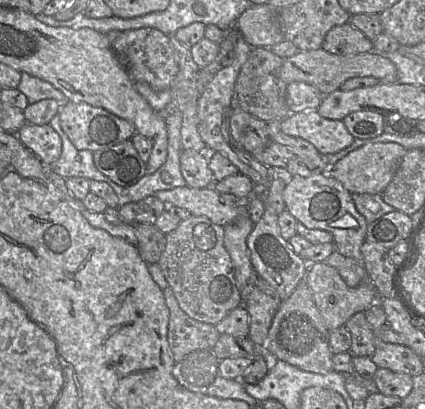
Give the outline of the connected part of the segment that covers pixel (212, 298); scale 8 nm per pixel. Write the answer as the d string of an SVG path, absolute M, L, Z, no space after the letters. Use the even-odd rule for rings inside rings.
M192 215L182 220L175 230L166 234L166 245L157 264L179 307L194 320L216 325L231 310L243 303L241 291L236 283L234 266L224 246L224 226L213 223L207 217Z

